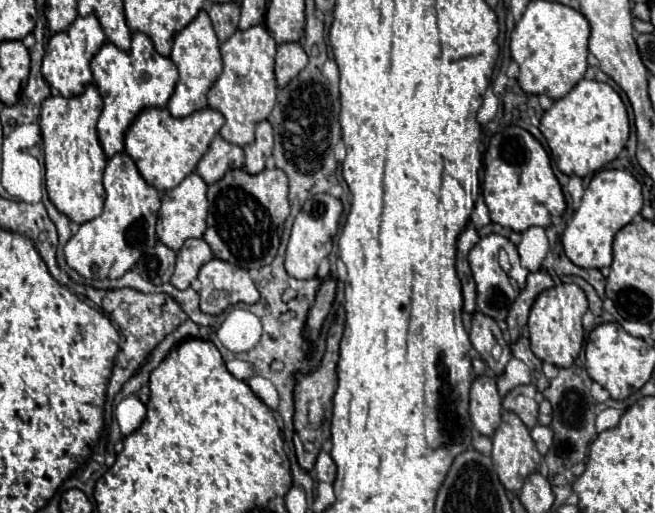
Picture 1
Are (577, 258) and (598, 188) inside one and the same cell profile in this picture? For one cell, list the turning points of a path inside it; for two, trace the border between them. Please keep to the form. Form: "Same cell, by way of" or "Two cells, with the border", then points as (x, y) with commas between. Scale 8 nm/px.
Same cell, by way of (587, 254), (581, 243), (606, 197)

